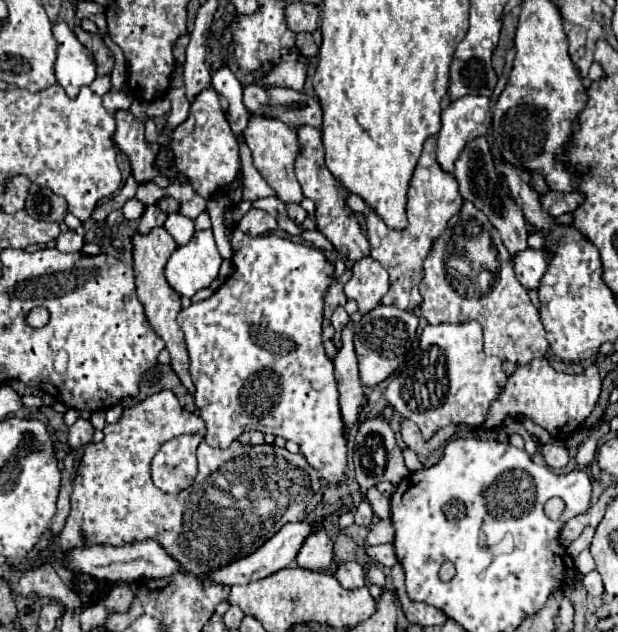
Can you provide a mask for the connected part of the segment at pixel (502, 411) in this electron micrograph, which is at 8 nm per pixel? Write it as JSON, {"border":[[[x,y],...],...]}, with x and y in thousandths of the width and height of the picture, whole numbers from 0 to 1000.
{"border":[[[866,566],[862,573],[840,579],[827,595],[820,595],[807,630],[794,636],[794,649],[788,652],[788,661],[772,674],[772,684],[807,677],[820,658],[850,658],[882,677],[895,693],[921,693],[914,687],[940,674],[940,668],[956,655],[969,620],[972,595],[963,579],[953,579],[943,592],[908,592],[888,579],[885,566]]]}

